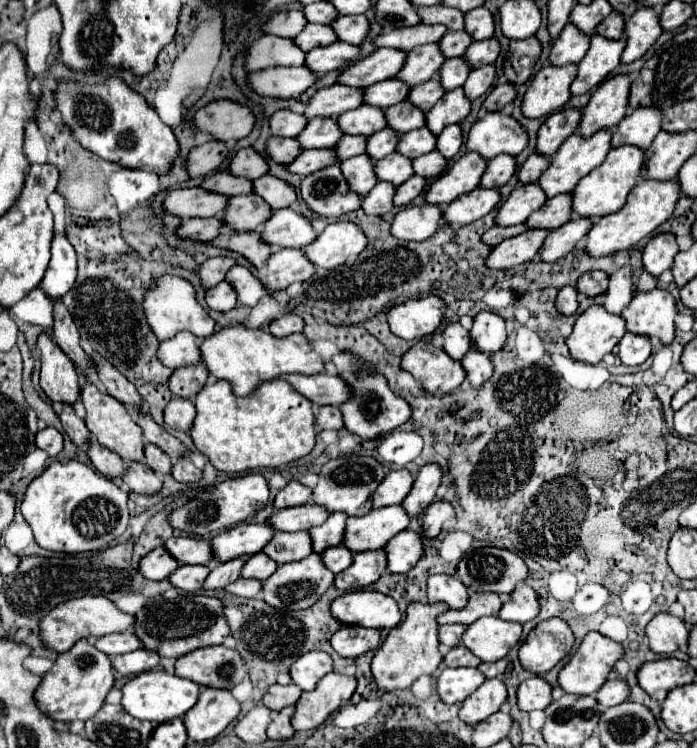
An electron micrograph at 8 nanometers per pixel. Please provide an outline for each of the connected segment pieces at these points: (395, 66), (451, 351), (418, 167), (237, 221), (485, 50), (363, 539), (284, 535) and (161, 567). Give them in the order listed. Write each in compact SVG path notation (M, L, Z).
M376 48L376 52L370 54L368 58L362 58L350 64L338 76L338 82L346 86L368 88L376 82L394 78L402 68L404 58L406 58L406 52L398 48Z
M460 322L448 324L446 330L442 332L442 338L444 338L444 352L454 360L460 360L470 348L470 334L468 330L462 328Z
M432 150L432 152L428 152L428 154L424 154L424 156L416 158L416 160L412 160L412 166L414 166L414 172L418 176L424 176L424 178L430 180L430 178L440 176L446 170L448 160L444 156L440 156L440 152Z
M246 194L246 196L234 196L228 200L228 208L222 216L224 224L228 228L234 228L238 232L252 232L268 218L272 216L272 208L260 200L256 194Z
M494 36L480 42L472 42L468 46L468 52L464 54L464 58L472 68L480 68L482 64L494 64L498 56L500 56L500 42Z
M404 506L372 508L366 516L352 516L346 524L344 546L352 552L384 548L392 536L406 530L412 518Z
M306 530L278 532L278 536L272 538L262 552L270 556L276 564L298 562L298 560L304 560L308 554L312 554L312 540Z
M154 548L150 554L146 554L140 560L140 572L144 578L148 580L166 580L180 564L176 560L172 560L172 556L168 556L166 548Z

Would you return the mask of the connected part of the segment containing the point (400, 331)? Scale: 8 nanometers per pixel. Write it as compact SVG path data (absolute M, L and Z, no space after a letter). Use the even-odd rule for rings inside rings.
M426 296L416 300L406 300L388 310L390 330L404 340L422 338L432 334L444 314L444 302L438 296Z

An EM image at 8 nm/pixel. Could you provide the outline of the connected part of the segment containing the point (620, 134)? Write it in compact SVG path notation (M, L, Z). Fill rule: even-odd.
M640 106L624 116L624 120L614 128L612 146L640 146L648 148L654 136L662 130L662 110L654 106Z

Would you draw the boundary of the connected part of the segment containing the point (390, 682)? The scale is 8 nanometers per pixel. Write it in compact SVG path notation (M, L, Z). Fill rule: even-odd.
M412 602L406 608L406 618L390 630L382 646L376 650L372 658L372 676L382 690L404 690L410 688L412 682L422 676L422 674L432 674L440 660L442 654L438 650L438 622L436 616L440 612L446 612L448 606L444 602L436 604L420 604Z

